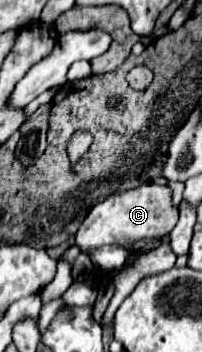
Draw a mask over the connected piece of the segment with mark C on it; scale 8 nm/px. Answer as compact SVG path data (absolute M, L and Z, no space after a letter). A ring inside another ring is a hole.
M143 184L133 190L107 196L103 202L95 204L85 216L85 220L81 222L75 240L81 250L115 244L115 242L131 244L141 238L157 238L169 234L175 228L177 218L179 218L179 210L171 206L171 190L167 186Z

